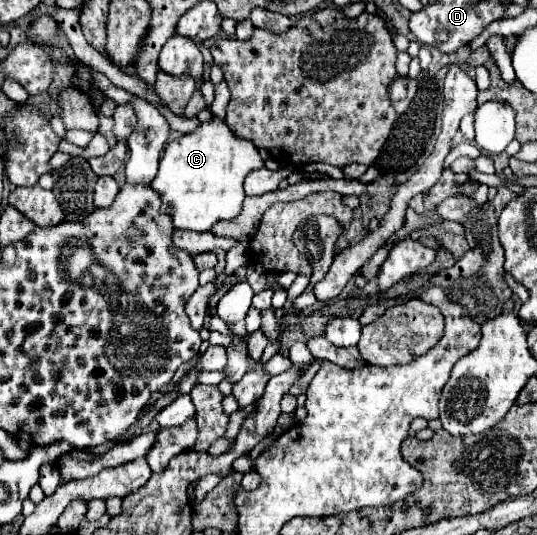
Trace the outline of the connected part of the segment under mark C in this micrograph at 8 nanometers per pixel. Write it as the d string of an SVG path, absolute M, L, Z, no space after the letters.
M212 118L212 122L204 122L192 134L184 134L172 142L168 142L164 156L160 158L160 168L156 178L152 180L154 192L162 198L164 212L172 218L174 230L194 230L194 232L208 232L220 220L234 220L242 212L244 202L244 178L264 166L258 150L240 138L234 138L234 132L224 124L220 118Z

